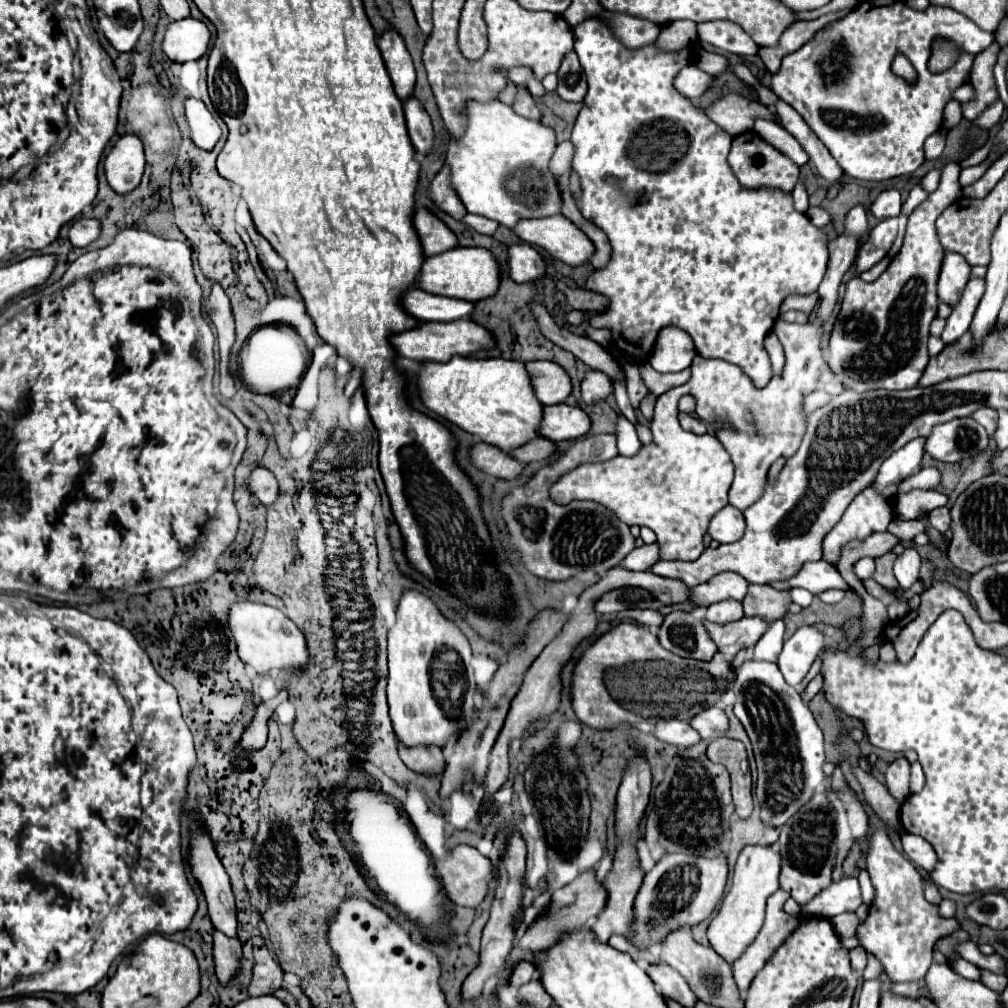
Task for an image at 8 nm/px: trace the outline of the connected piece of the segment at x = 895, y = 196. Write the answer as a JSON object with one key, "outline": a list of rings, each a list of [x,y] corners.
{"outline":[[[885,190],[877,196],[877,200],[871,206],[871,212],[883,220],[883,218],[891,218],[891,216],[899,216],[901,214],[901,196],[897,190]]]}

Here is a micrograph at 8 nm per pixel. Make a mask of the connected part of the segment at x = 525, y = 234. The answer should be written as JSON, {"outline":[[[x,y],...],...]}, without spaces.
{"outline":[[[563,214],[547,218],[531,218],[515,224],[513,232],[527,244],[543,248],[555,260],[561,260],[569,266],[579,266],[591,258],[589,238]]]}

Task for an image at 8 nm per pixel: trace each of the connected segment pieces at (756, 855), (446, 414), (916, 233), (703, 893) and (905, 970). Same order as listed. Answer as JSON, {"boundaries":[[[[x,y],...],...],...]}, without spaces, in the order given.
{"boundaries":[[[[773,846],[743,848],[735,866],[729,894],[725,894],[717,916],[711,920],[707,928],[707,938],[711,948],[727,964],[733,964],[737,958],[741,958],[741,954],[749,948],[749,944],[759,934],[765,920],[765,902],[779,888],[779,870],[781,870],[779,852]]],[[[453,356],[449,362],[421,362],[417,390],[427,410],[503,452],[537,438],[535,422],[539,422],[539,410],[543,406],[535,402],[531,380],[521,362],[505,358],[475,360],[467,356]]],[[[959,158],[943,166],[939,188],[933,194],[929,194],[929,198],[913,210],[907,222],[907,232],[905,232],[905,240],[903,240],[899,254],[893,258],[889,268],[875,282],[867,284],[861,278],[851,278],[847,282],[847,290],[841,302],[841,314],[837,316],[833,324],[831,338],[829,338],[829,352],[827,352],[829,368],[835,372],[835,376],[845,388],[859,390],[859,392],[907,390],[919,384],[919,378],[923,376],[923,370],[929,362],[929,352],[927,352],[929,324],[937,316],[937,304],[939,304],[935,282],[939,276],[939,266],[943,262],[943,246],[935,230],[935,220],[939,218],[943,208],[947,208],[961,196],[959,172],[961,172]]],[[[665,854],[651,872],[645,874],[641,890],[637,894],[635,900],[635,938],[633,942],[637,946],[649,948],[653,944],[659,944],[659,938],[663,938],[663,934],[669,934],[671,930],[679,928],[679,926],[695,926],[699,922],[703,922],[717,906],[717,900],[723,896],[723,888],[725,888],[725,880],[727,880],[727,860],[725,858],[703,858],[703,856],[689,856],[689,854]]],[[[837,766],[831,774],[833,790],[837,798],[841,800],[849,828],[855,840],[867,840],[867,872],[871,876],[871,882],[875,886],[875,900],[869,906],[867,918],[857,926],[855,936],[859,938],[859,944],[875,954],[889,976],[891,982],[909,982],[909,980],[919,980],[927,974],[931,966],[931,954],[935,942],[943,934],[951,934],[959,930],[959,924],[955,918],[941,918],[939,908],[931,906],[923,898],[923,876],[917,872],[917,868],[891,846],[891,840],[885,830],[877,830],[869,824],[865,806],[859,798],[855,798],[845,782],[841,766]]]]}

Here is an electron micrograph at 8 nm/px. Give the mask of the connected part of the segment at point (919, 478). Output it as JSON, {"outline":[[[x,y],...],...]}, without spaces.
{"outline":[[[923,468],[911,478],[903,480],[899,486],[899,492],[909,492],[913,488],[923,488],[923,490],[933,490],[941,482],[941,474],[935,468]]]}

